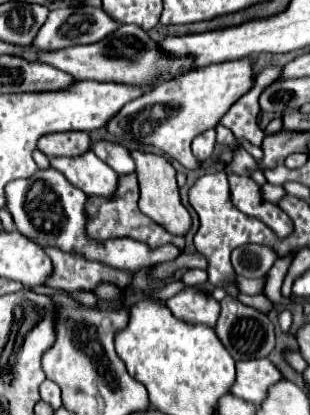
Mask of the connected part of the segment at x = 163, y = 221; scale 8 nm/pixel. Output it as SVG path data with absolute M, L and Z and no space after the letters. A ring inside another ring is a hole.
M132 151L130 155L136 163L136 175L138 175L138 183L140 183L140 201L138 201L140 211L144 215L148 215L154 223L162 225L168 233L184 237L192 227L192 217L188 213L188 209L182 205L180 189L176 183L176 169L162 155L142 153L142 151Z

